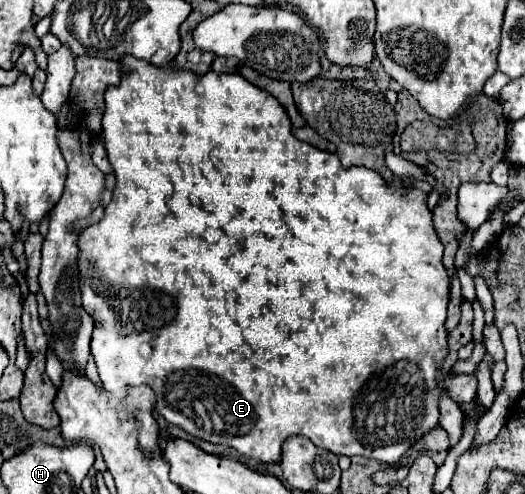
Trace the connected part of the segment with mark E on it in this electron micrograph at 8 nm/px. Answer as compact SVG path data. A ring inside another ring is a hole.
M122 57L120 59L120 83L118 87L110 85L104 93L104 101L106 101L106 109L104 109L104 117L102 117L102 137L104 137L104 147L106 147L106 153L108 153L108 161L114 169L114 175L116 175L116 187L114 187L114 197L112 201L108 203L108 207L104 207L104 217L82 229L80 235L78 235L78 247L80 247L80 253L78 253L78 279L80 279L80 293L82 293L82 305L86 307L86 311L94 317L94 333L92 333L92 343L90 343L90 349L92 349L92 355L94 355L94 361L96 361L96 367L98 367L98 373L100 373L100 379L104 383L104 389L108 393L108 397L116 397L116 399L124 399L128 395L128 387L130 385L150 385L152 391L156 393L156 407L154 411L158 415L162 415L168 423L172 425L178 425L180 429L184 429L186 433L198 437L198 439L204 439L204 441L212 441L212 443L218 443L218 445L228 445L228 447L234 447L236 451L240 451L242 455L248 455L248 457L256 457L258 461L264 461L264 463L272 463L272 461L278 461L280 455L282 455L282 443L290 437L290 435L306 435L308 439L312 439L312 443L320 449L326 449L326 451L332 451L336 455L346 455L346 457L354 457L354 455L362 455L362 457L368 457L368 459L376 459L376 461L382 461L382 463L388 463L388 465L394 465L398 463L398 459L430 429L438 427L438 401L440 401L440 393L442 393L442 387L446 387L450 391L450 397L456 401L456 403L466 403L466 401L472 401L476 397L476 387L478 387L478 381L474 375L446 375L438 387L436 387L436 373L438 373L438 365L444 361L444 357L448 355L448 331L444 327L444 321L446 321L446 307L448 307L448 295L450 295L450 287L448 287L448 275L446 275L446 269L442 265L442 243L434 231L434 225L432 225L432 213L426 205L426 193L422 189L410 189L410 191L404 191L404 187L392 187L392 185L386 185L386 181L366 169L366 167L342 167L340 159L336 153L328 153L328 151L320 151L318 147L312 147L308 143L302 143L298 141L294 135L292 135L292 125L288 123L288 115L286 111L282 109L282 105L270 97L270 93L250 85L242 75L238 73L216 73L216 71L208 71L206 75L194 75L190 71L184 71L184 69L174 69L174 67L154 67L146 61L140 61L136 57Z

